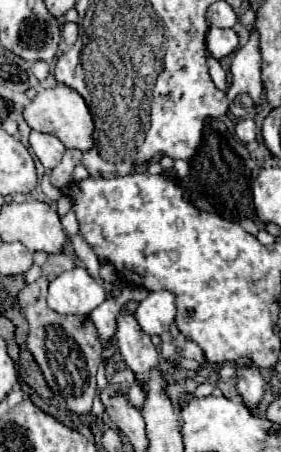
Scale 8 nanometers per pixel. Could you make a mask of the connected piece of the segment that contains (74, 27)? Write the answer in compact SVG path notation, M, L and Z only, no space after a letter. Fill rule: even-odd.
M66 23L62 29L62 39L66 45L74 45L74 41L78 39L78 23Z

